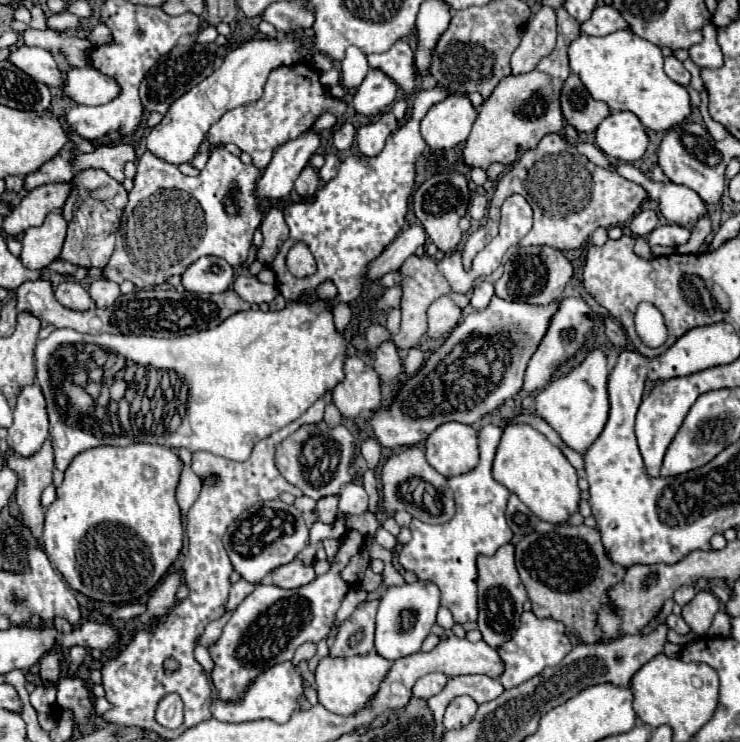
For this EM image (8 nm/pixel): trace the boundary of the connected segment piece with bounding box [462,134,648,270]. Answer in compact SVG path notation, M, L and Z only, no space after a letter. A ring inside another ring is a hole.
M548 134L534 150L522 152L502 180L496 182L486 224L476 228L464 242L462 260L466 270L470 270L472 258L498 234L500 206L512 194L524 196L534 210L534 226L522 238L522 246L550 246L556 250L580 248L598 226L610 228L624 224L648 198L648 192L640 184L622 178L616 170L596 166L560 134Z

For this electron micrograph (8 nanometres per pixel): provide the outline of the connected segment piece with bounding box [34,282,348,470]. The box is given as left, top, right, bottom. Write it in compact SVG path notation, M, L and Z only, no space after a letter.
M324 282L316 288L316 296L318 300L314 304L304 304L304 302L292 302L288 304L284 310L274 310L274 312L262 312L262 310L246 310L246 312L236 312L234 316L226 318L218 328L212 328L212 330L204 330L204 332L194 332L190 336L176 336L176 338L156 338L156 336L124 336L124 334L82 334L82 332L76 332L76 330L54 330L48 338L44 340L38 340L36 344L36 350L34 350L34 356L36 356L36 384L42 388L42 394L46 398L46 410L48 410L48 418L50 418L50 440L52 440L52 448L54 448L54 458L56 458L56 468L58 470L66 470L72 462L72 458L88 448L96 448L96 446L127 446L134 442L134 438L129 437L130 440L122 440L122 436L115 435L98 438L91 432L80 430L80 428L72 427L64 422L64 418L61 416L60 410L56 405L54 397L54 386L52 386L51 375L49 370L50 356L62 346L62 344L98 344L102 348L110 348L112 352L116 352L118 356L126 356L126 360L132 360L134 364L142 364L142 366L152 366L152 368L158 368L158 370L170 370L170 372L178 372L178 376L182 376L182 384L186 384L186 412L182 412L182 420L178 420L178 428L174 428L174 432L162 432L162 436L156 440L156 444L160 446L168 446L168 448L188 448L190 452L198 452L198 450L206 450L206 452L212 452L212 454L218 454L218 456L224 456L224 458L230 458L230 460L236 460L236 462L244 462L250 458L250 452L256 444L256 440L264 440L266 436L278 432L280 428L284 428L286 424L294 422L296 418L302 416L302 412L306 412L306 408L310 408L310 404L314 404L314 400L322 398L322 394L326 394L328 390L332 390L342 378L344 378L344 372L342 372L342 364L344 364L344 358L346 358L346 340L340 332L336 332L334 328L334 322L332 322L332 310L328 308L328 304L324 302L326 298L334 298L336 296L336 286L332 282Z

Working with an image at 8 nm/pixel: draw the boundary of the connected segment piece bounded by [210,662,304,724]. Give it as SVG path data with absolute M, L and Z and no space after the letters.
M282 662L272 668L268 668L264 674L260 674L254 684L248 688L246 696L238 704L224 704L220 700L214 700L210 706L210 712L216 720L222 722L252 722L252 720L274 720L278 724L284 724L290 720L290 716L300 710L300 698L304 698L304 678L298 672L298 666L292 662Z

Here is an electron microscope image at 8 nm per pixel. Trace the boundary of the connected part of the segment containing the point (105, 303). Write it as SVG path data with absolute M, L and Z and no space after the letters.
M100 278L100 280L94 280L90 286L90 298L96 302L98 308L108 308L118 300L118 296L120 296L120 288L112 280Z

